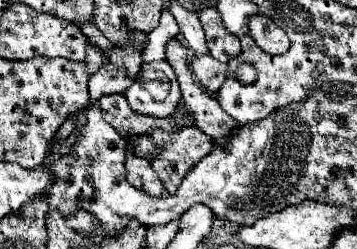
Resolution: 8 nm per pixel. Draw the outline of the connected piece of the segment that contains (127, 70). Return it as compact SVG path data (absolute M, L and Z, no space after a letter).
M136 35L132 45L114 47L112 53L104 53L104 65L90 77L90 99L96 101L108 93L124 93L132 79L140 71L140 51L146 45L146 35Z

